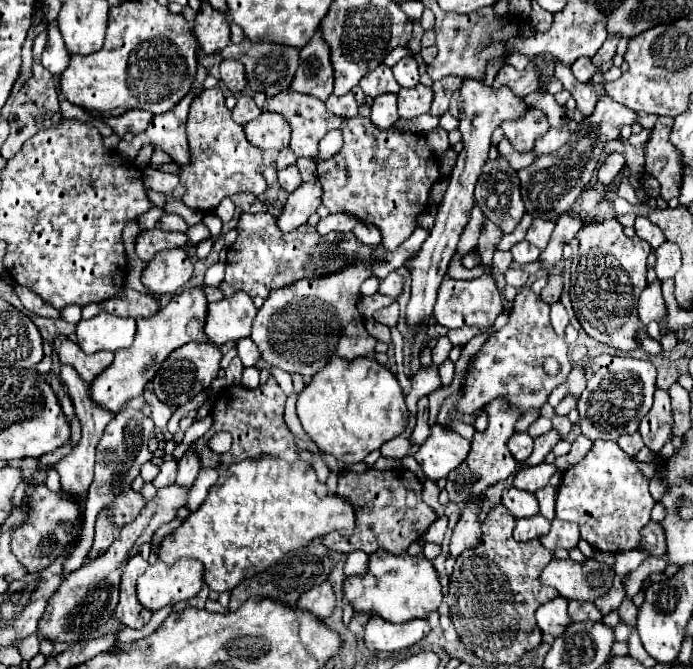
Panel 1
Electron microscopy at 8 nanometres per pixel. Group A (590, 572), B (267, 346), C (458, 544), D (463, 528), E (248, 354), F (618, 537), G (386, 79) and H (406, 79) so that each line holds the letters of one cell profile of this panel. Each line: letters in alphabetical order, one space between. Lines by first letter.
A
B
C D
E
F
G
H

